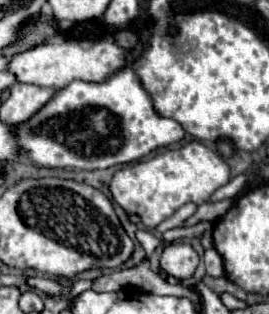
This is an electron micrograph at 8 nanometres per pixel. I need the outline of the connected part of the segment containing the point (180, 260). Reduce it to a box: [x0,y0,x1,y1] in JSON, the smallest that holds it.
[161,242,199,282]

